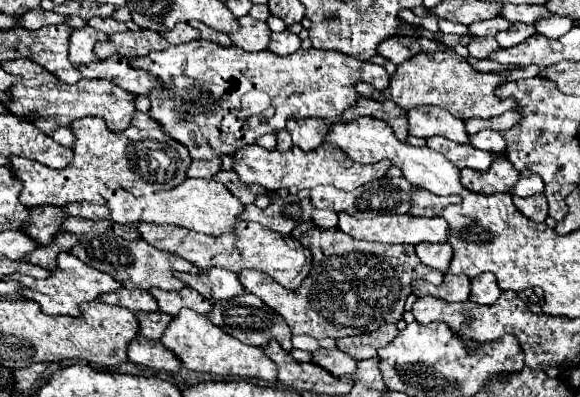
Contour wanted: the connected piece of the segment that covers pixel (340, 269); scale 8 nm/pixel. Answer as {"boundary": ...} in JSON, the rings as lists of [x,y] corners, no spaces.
{"boundary":[[[321,228],[305,232],[299,242],[313,252],[313,268],[299,290],[285,290],[273,278],[243,270],[239,274],[247,292],[259,296],[269,308],[281,314],[293,334],[309,334],[315,340],[343,338],[373,332],[385,324],[403,320],[403,304],[411,294],[411,282],[421,278],[431,284],[441,284],[443,274],[425,266],[411,244],[379,244],[349,238],[337,228]]]}

